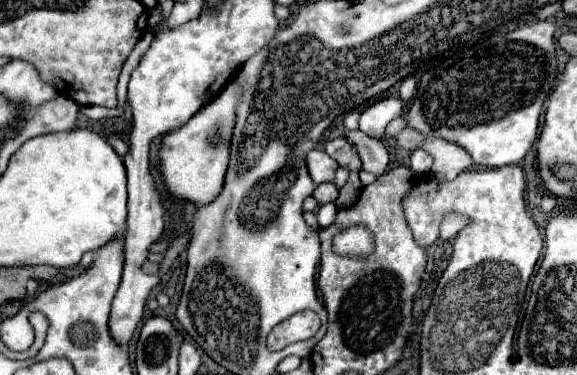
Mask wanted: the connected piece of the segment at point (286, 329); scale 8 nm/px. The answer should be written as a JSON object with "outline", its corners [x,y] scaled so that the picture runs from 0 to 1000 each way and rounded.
{"outline":[[[518,829],[490,861],[477,867],[477,877],[463,899],[463,931],[487,936],[501,915],[536,904],[549,888],[553,867],[553,840],[546,829]]]}

